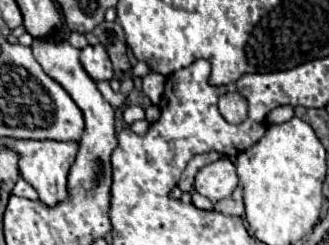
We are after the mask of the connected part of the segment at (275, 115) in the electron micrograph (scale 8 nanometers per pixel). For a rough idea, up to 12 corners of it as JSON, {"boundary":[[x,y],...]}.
{"boundary":[[275,107],[269,115],[269,123],[285,123],[293,117],[293,107]]}

